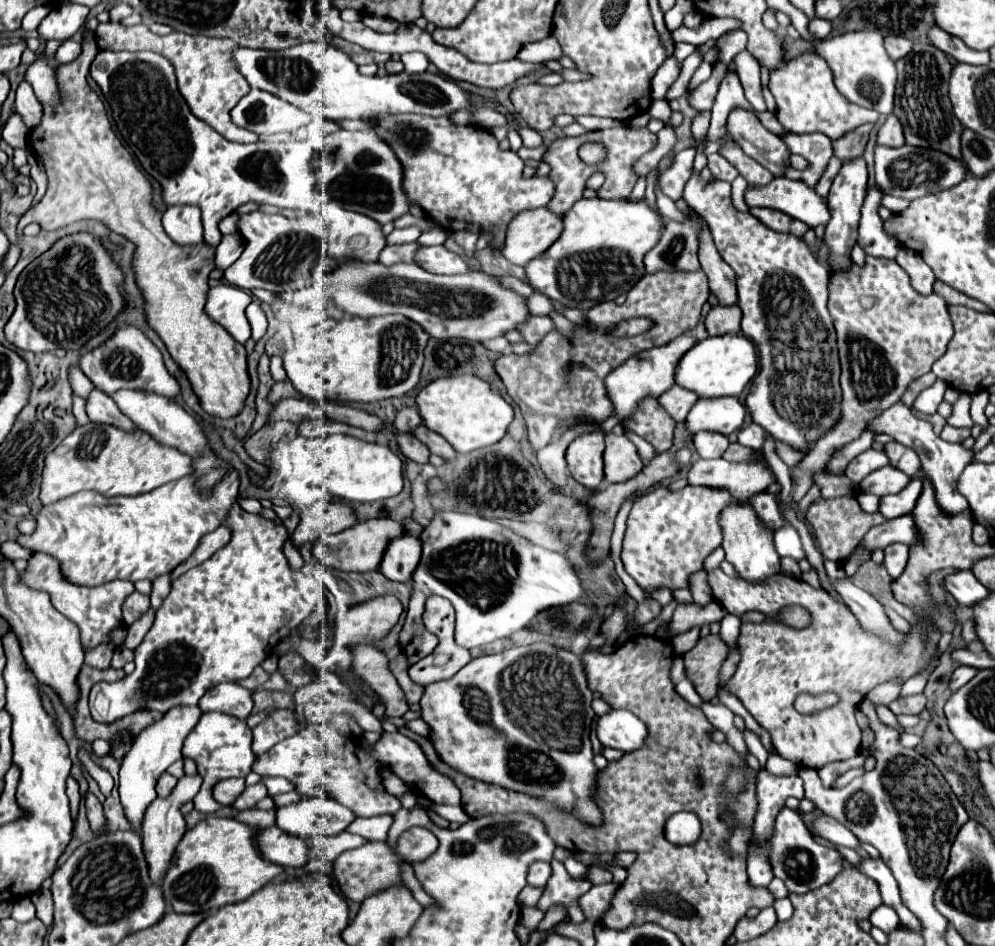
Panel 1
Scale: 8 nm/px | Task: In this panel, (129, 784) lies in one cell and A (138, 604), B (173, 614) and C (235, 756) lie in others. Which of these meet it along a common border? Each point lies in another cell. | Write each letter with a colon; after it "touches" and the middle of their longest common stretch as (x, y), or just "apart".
A: apart
B: touches (179, 705)
C: touches (188, 734)

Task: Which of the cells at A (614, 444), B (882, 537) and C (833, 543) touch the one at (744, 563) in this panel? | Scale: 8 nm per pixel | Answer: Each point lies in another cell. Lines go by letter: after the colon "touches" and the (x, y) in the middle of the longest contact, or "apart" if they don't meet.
A: apart
B: apart
C: apart

